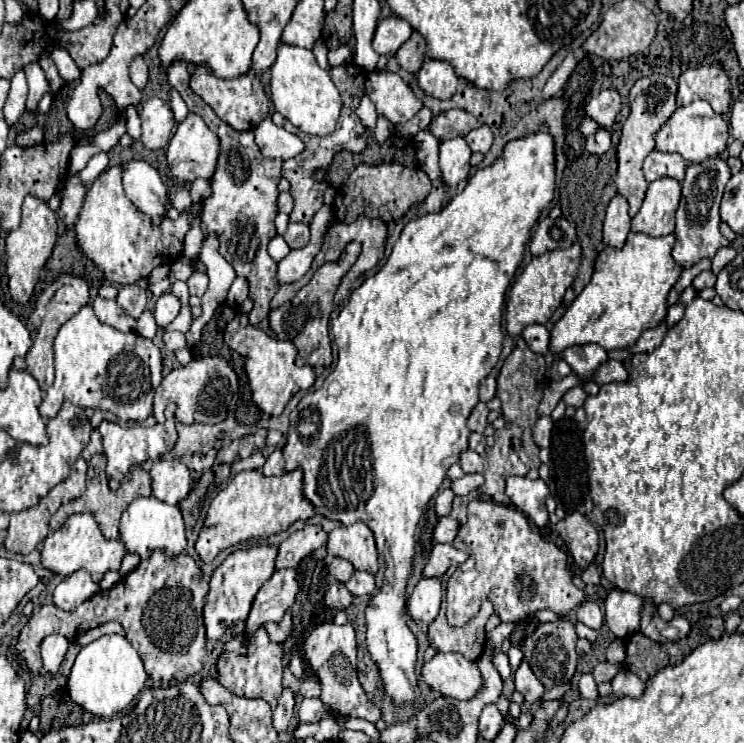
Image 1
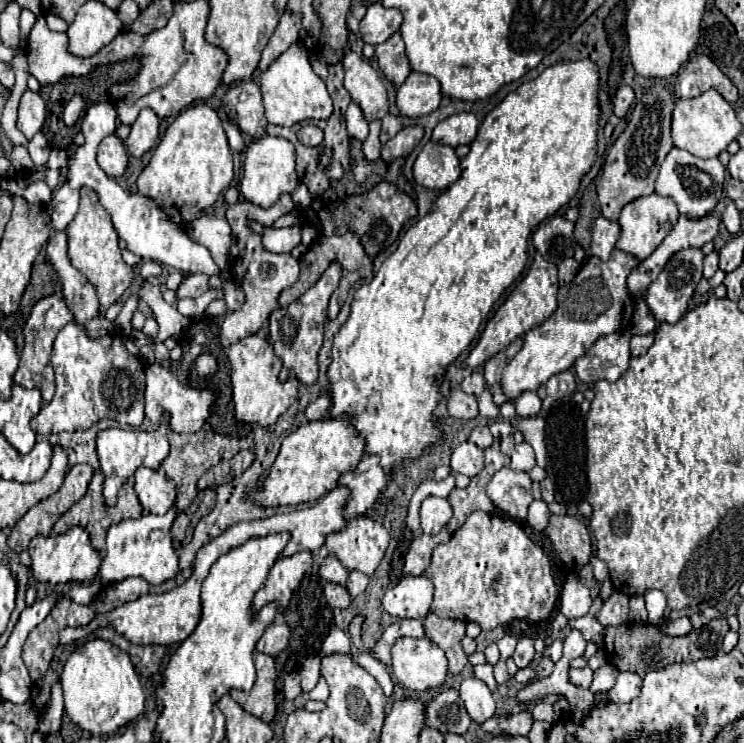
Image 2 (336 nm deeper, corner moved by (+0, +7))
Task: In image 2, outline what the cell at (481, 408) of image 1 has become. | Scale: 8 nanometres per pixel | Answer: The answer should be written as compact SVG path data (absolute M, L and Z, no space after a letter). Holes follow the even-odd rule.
M451 391L447 397L447 411L451 417L457 419L475 419L479 415L477 411L477 397L467 395L463 391Z

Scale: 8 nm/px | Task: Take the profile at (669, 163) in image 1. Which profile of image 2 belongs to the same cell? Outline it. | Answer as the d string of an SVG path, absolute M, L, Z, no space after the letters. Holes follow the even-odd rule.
M673 147L661 165L659 177L655 181L655 193L673 197L679 213L683 213L683 215L703 217L705 213L713 211L713 207L721 199L723 179L725 179L725 167L719 163L719 159L715 159L715 157L713 159L699 159L683 149Z

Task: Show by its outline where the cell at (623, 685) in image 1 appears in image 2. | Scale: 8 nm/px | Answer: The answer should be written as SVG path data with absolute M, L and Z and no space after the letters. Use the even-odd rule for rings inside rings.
M623 671L623 673L619 673L615 687L607 695L615 703L629 703L641 693L641 683L643 683L643 679L637 673Z

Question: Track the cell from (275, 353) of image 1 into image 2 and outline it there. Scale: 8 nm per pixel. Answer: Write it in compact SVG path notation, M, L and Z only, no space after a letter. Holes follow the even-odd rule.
M247 335L237 343L225 347L227 359L231 363L231 385L233 385L233 403L235 417L247 423L259 423L263 427L273 425L297 399L299 381L295 377L279 381L279 371L283 367L281 359L275 355L275 349L259 335Z

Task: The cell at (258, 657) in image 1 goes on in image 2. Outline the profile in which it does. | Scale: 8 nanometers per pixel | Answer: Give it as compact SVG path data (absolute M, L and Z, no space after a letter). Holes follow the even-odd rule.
M255 651L255 667L257 679L251 691L237 691L233 689L229 695L251 715L259 717L261 721L269 723L275 717L277 703L275 703L275 661L271 655Z

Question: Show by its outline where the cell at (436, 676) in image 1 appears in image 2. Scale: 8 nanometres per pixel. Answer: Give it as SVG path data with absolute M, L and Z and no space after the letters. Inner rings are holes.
M401 637L391 649L393 675L411 691L425 691L439 687L449 671L447 657L427 637Z

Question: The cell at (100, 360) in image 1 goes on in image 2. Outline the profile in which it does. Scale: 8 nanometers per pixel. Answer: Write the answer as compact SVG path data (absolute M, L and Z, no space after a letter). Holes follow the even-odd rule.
M69 323L63 327L53 343L53 365L57 391L51 403L41 408L40 412L31 419L31 427L35 433L61 433L61 431L77 431L89 429L101 419L115 419L119 423L127 423L131 427L139 427L145 419L143 415L143 393L145 393L145 367L135 355L131 355L125 347L127 337L119 333L107 333L105 337L93 339L85 333L85 325Z

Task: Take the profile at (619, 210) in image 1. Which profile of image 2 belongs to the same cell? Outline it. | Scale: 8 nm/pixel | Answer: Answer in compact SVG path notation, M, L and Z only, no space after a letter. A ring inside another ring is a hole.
M599 217L593 227L593 241L591 241L591 255L597 255L599 259L607 261L611 251L615 249L615 243L619 239L619 223L609 221L605 217Z

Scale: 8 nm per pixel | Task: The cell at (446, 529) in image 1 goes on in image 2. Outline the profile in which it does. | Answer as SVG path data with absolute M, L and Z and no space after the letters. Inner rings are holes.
M427 497L421 505L421 529L423 533L437 535L453 517L453 509L447 499Z

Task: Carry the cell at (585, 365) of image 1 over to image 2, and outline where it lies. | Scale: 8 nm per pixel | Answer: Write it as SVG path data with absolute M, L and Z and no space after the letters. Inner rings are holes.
M617 331L617 333L601 337L575 363L577 377L585 383L595 383L601 379L617 381L627 371L627 365L631 359L629 339L631 339L631 335L627 331ZM589 367L595 367L595 371L589 373Z

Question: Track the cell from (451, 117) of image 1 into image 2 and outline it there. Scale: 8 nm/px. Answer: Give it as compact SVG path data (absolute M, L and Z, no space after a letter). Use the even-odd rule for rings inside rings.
M411 125L411 127L405 127L401 129L393 139L389 139L383 149L381 149L381 157L389 163L391 159L397 159L397 157L407 157L415 145L423 139L423 127L421 125Z

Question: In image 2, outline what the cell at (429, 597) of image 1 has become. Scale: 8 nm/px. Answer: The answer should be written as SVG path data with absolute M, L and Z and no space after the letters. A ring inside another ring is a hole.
M425 575L403 577L383 595L383 609L397 619L423 619L433 601L433 585Z

